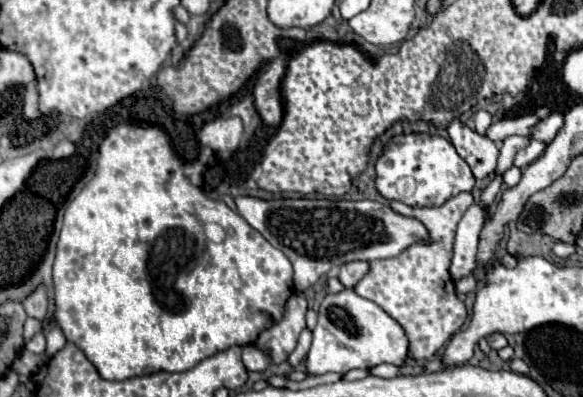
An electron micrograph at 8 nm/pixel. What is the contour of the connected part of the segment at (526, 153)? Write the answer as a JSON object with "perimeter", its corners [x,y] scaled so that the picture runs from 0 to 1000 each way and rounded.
{"perimeter":[[[911,360],[907,370],[894,375],[894,380],[883,390],[880,416],[883,416],[883,421],[904,421],[914,401],[921,401],[921,395],[931,385],[931,375],[935,375],[931,360]]]}

